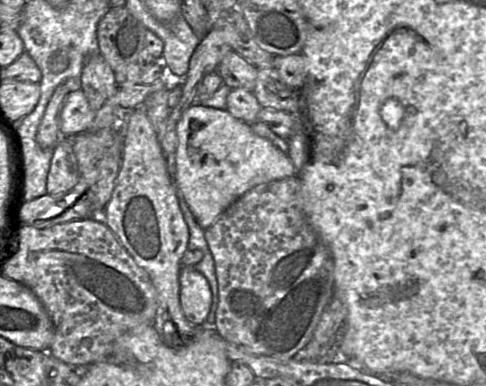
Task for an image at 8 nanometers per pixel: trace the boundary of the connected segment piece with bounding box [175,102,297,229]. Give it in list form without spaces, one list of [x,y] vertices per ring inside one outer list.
[[[195,102],[181,115],[176,133],[175,184],[203,229],[212,226],[234,201],[252,188],[297,175],[297,169],[286,152],[256,135],[250,123],[233,117],[227,110]]]

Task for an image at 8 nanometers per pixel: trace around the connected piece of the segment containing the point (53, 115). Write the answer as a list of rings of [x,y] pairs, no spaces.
[[[69,79],[56,87],[37,130],[36,140],[43,148],[54,147],[62,137],[60,116],[69,92],[81,88],[80,79]]]

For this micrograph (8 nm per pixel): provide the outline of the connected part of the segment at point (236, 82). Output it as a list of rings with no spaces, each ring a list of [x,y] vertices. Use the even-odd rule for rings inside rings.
[[[231,49],[222,57],[217,71],[223,83],[232,89],[245,88],[253,92],[258,68],[234,50]]]

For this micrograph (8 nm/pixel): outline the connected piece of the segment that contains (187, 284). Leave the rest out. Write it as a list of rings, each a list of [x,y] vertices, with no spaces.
[[[182,266],[179,272],[180,304],[185,317],[193,324],[202,325],[212,303],[210,285],[194,266]]]

